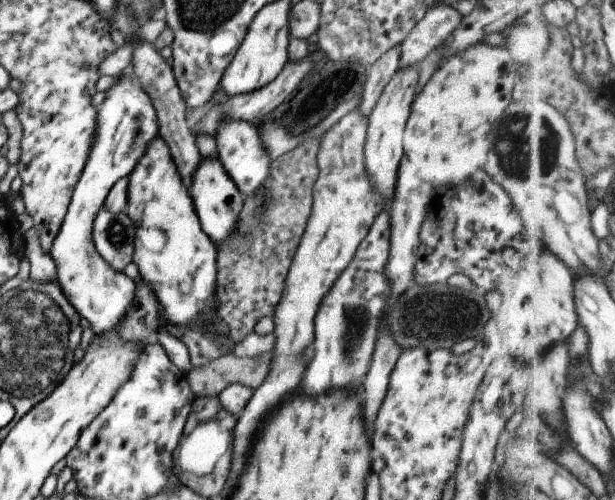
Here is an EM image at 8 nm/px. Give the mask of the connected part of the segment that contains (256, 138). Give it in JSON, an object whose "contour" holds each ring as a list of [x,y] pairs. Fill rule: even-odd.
{"contour":[[[224,120],[215,133],[217,157],[234,180],[244,197],[251,196],[269,176],[272,159],[269,157],[254,124],[244,120]]]}

